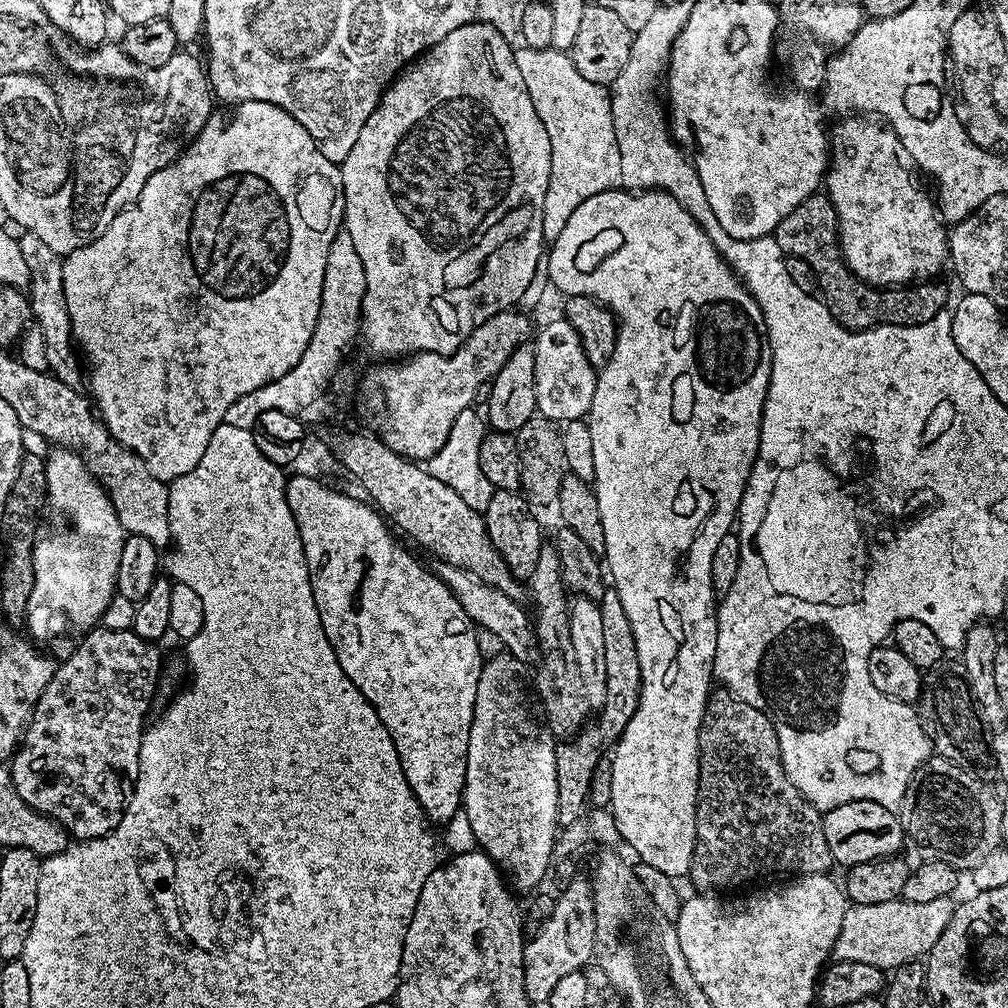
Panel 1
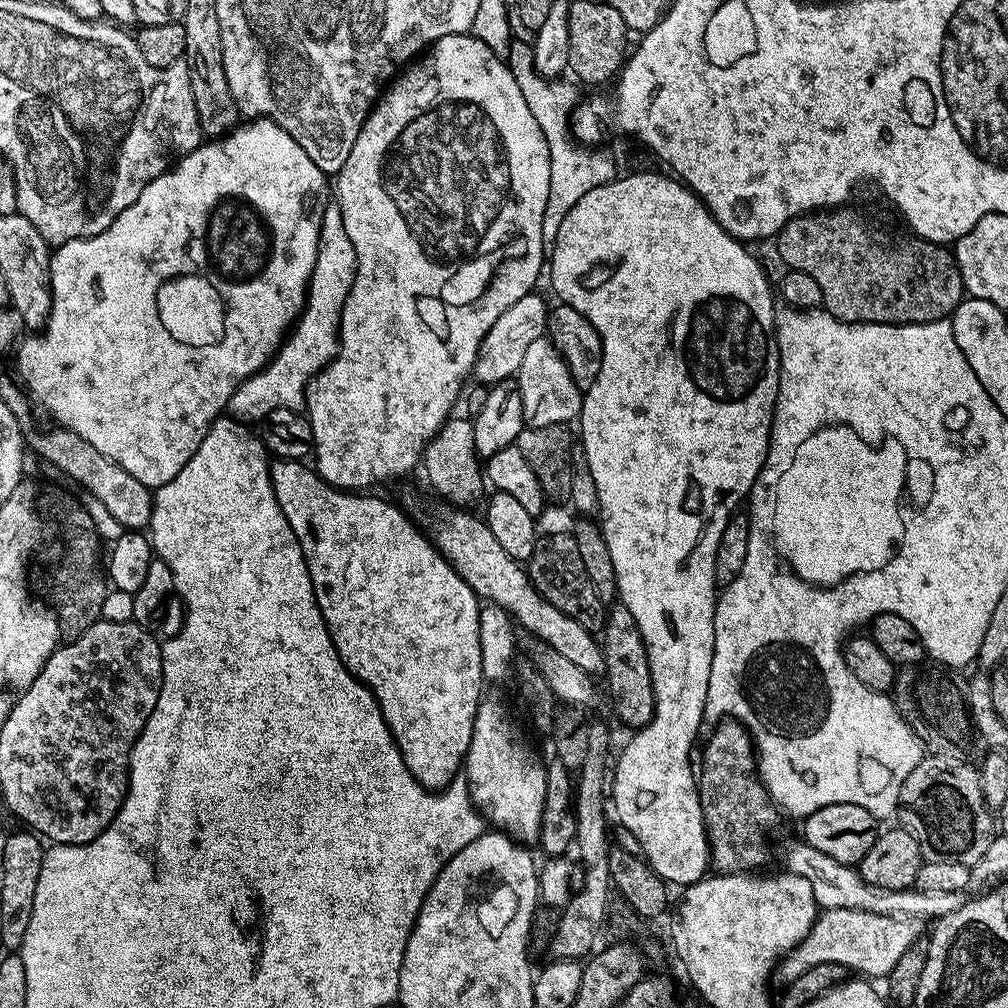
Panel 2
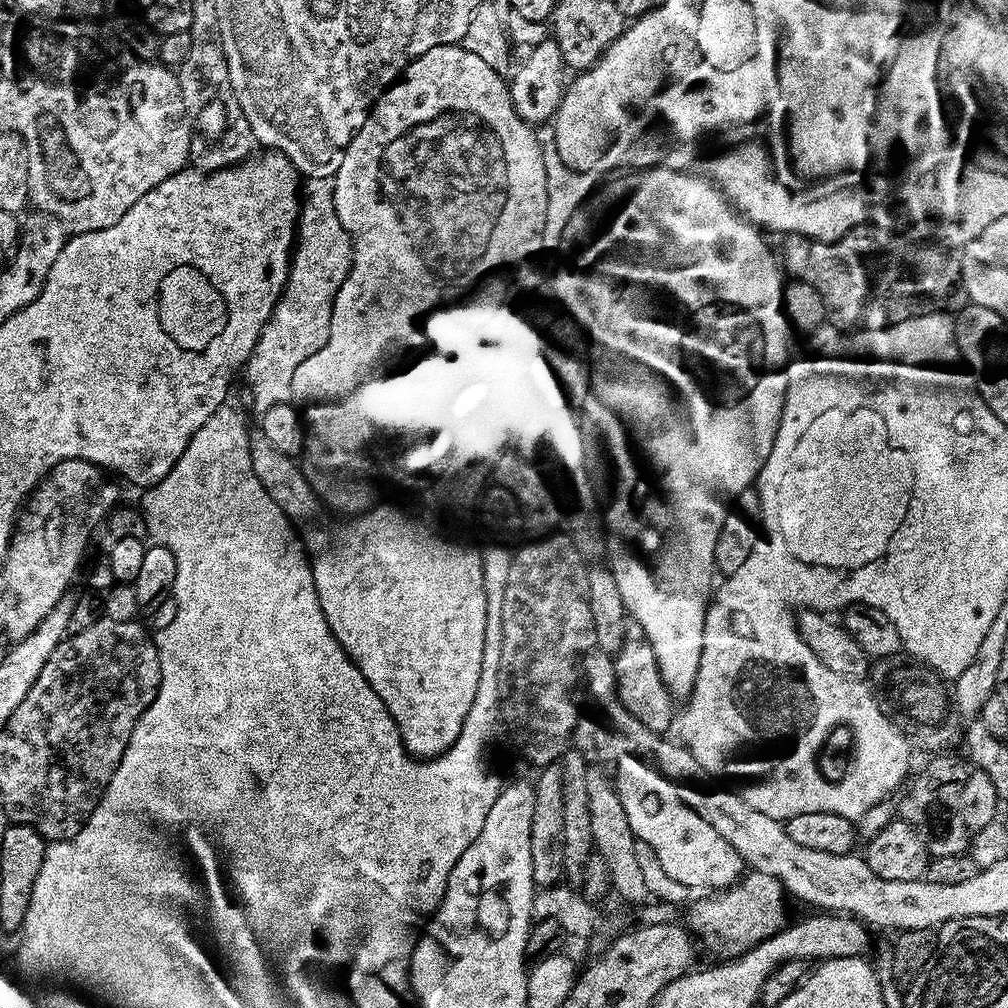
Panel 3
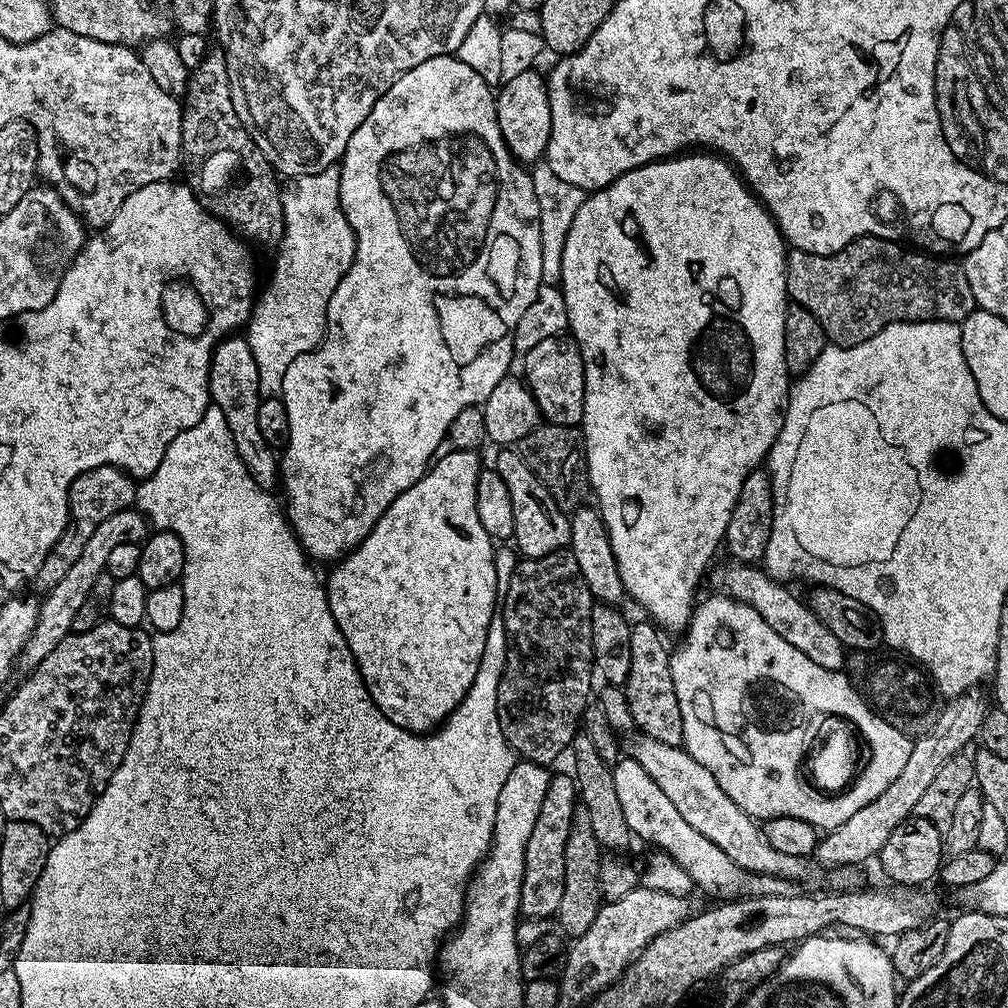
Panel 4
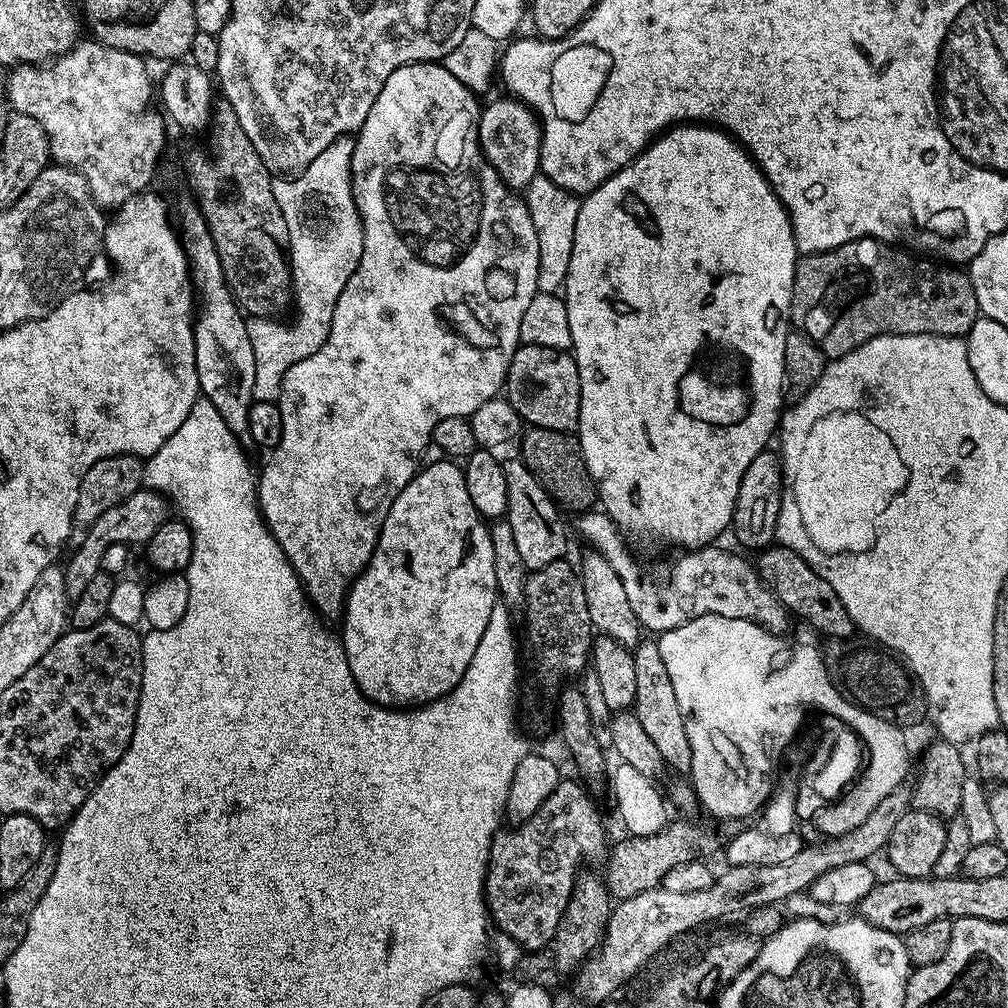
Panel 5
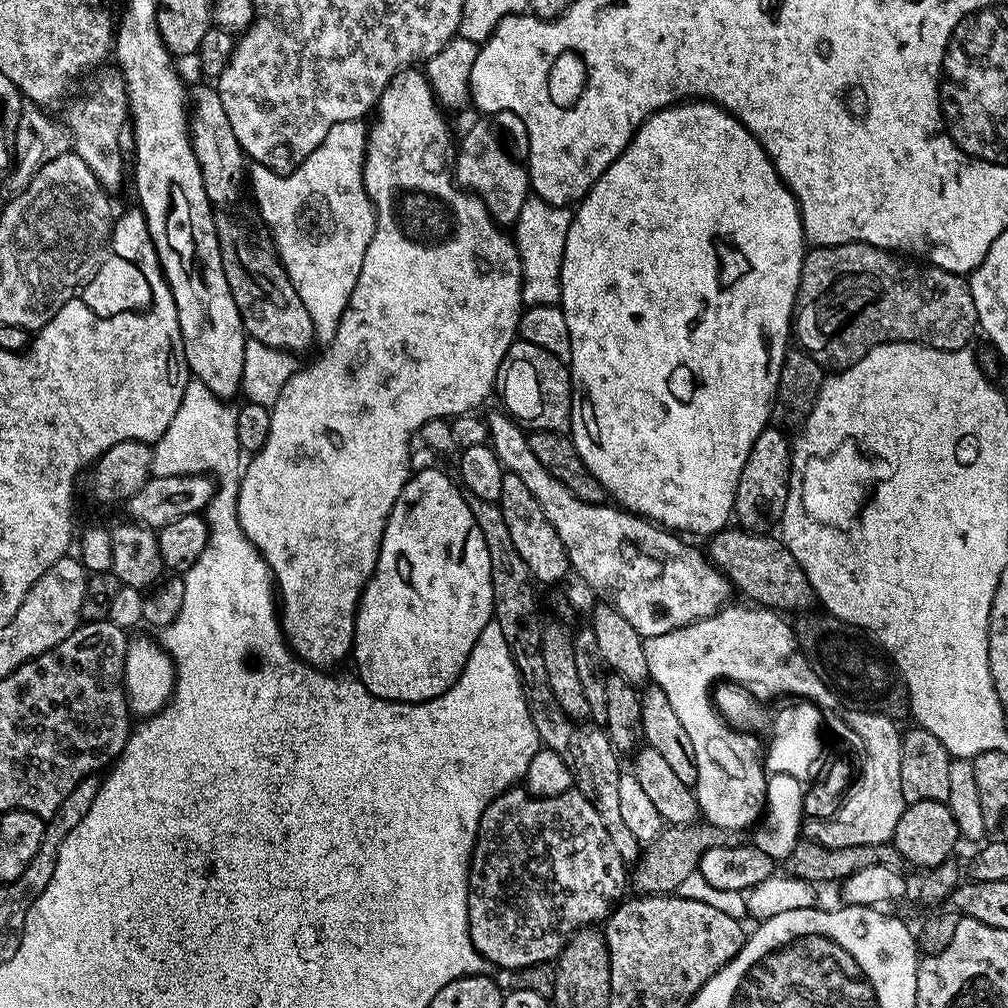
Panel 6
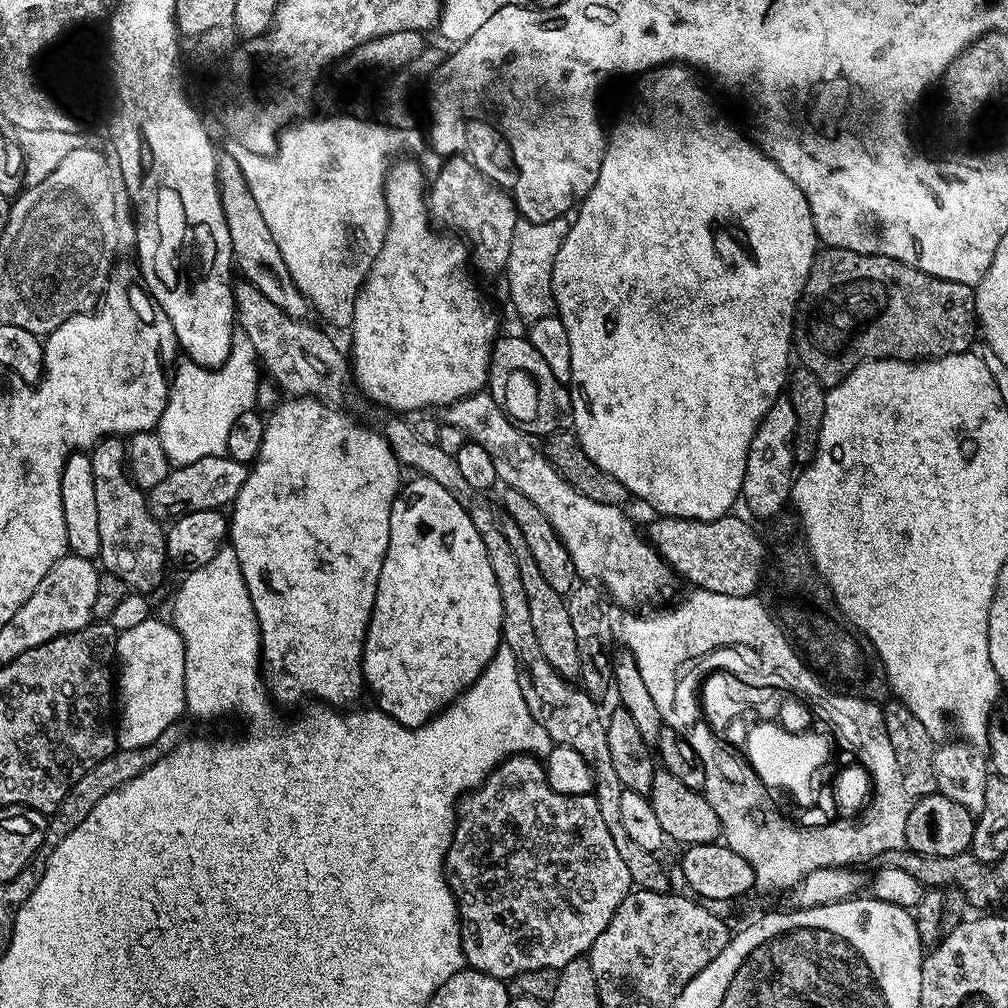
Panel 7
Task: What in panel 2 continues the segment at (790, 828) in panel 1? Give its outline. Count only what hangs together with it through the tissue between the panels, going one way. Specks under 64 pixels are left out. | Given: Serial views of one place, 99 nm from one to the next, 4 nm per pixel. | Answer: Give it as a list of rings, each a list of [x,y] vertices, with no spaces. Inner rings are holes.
[[[725,718],[715,725],[712,737],[704,748],[704,765],[698,768],[700,805],[704,815],[704,825],[708,831],[710,864],[717,873],[755,873],[768,860],[768,840],[764,832],[772,832],[782,817],[781,809],[772,803],[771,796],[764,788],[758,775],[758,760],[754,755],[754,741],[748,729],[739,720]]]

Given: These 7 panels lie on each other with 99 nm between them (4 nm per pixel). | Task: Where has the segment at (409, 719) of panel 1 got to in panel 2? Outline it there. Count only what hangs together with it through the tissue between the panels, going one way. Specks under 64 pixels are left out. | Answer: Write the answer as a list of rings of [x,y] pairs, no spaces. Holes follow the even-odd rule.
[[[468,708],[468,724],[396,724],[392,731],[394,742],[410,774],[423,788],[443,790],[451,780],[461,775],[472,741],[475,717],[475,710]]]

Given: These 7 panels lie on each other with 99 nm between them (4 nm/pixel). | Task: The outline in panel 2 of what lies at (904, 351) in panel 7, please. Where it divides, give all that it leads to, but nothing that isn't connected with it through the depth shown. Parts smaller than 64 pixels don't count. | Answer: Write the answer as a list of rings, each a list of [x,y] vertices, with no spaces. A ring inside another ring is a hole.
[[[841,206],[831,210],[821,210],[811,213],[807,216],[799,216],[790,222],[786,222],[786,226],[782,226],[782,230],[777,232],[774,237],[776,243],[776,252],[780,255],[780,260],[785,264],[785,269],[794,271],[802,271],[804,274],[810,274],[812,278],[818,282],[819,289],[822,290],[824,311],[829,312],[834,318],[838,318],[847,324],[929,324],[935,320],[946,320],[955,312],[960,301],[965,299],[964,283],[962,282],[962,274],[958,270],[958,262],[951,247],[935,244],[929,240],[921,240],[915,235],[908,236],[891,236],[888,232],[883,232],[880,228],[868,224],[868,220],[860,212],[848,208],[852,206]]]

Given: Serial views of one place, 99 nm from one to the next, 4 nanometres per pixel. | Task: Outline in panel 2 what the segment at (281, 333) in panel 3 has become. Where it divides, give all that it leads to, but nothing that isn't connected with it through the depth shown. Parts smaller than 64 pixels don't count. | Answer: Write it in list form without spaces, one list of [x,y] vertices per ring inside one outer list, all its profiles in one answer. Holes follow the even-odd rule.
[[[331,206],[320,216],[320,245],[316,251],[316,261],[312,276],[308,280],[308,294],[304,297],[304,309],[300,311],[300,317],[296,319],[290,331],[285,335],[284,342],[276,355],[265,364],[262,370],[258,370],[253,376],[247,376],[234,390],[230,398],[226,412],[233,420],[242,424],[255,425],[270,410],[290,410],[295,412],[305,407],[304,394],[308,390],[308,383],[320,373],[324,367],[336,357],[336,351],[340,348],[340,319],[342,318],[342,306],[346,306],[346,298],[354,286],[356,277],[356,255],[354,254],[354,242],[350,242],[350,234],[346,234],[346,226],[342,222],[342,214],[339,207]]]

